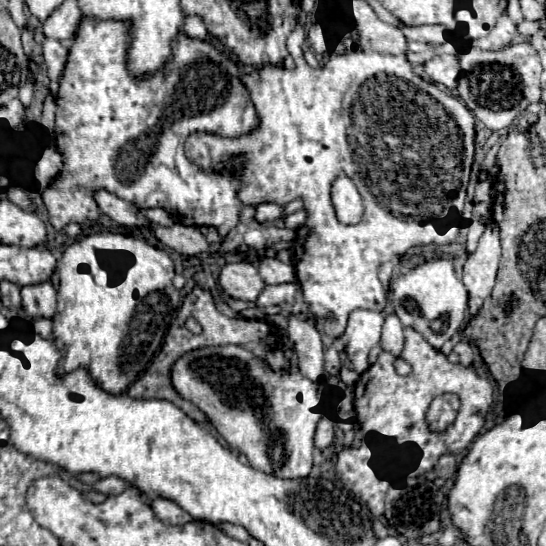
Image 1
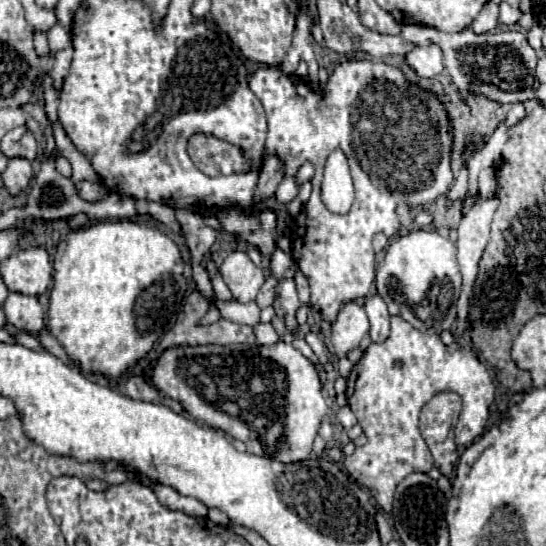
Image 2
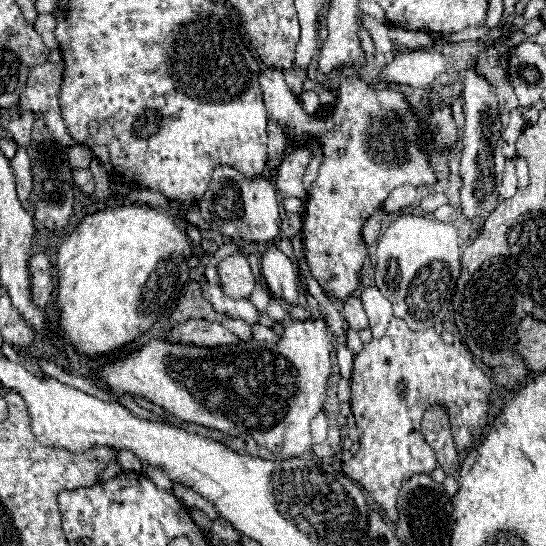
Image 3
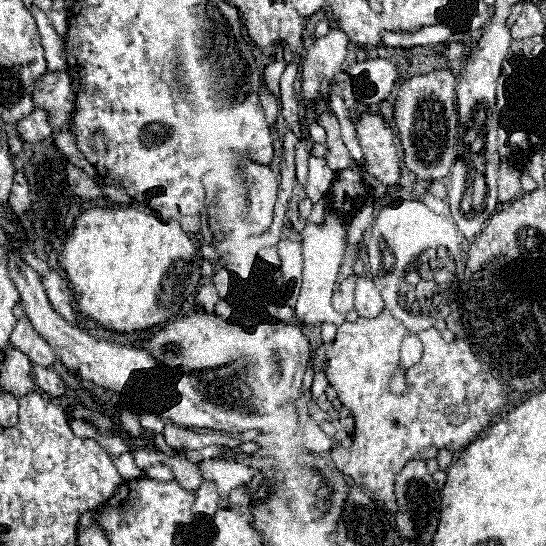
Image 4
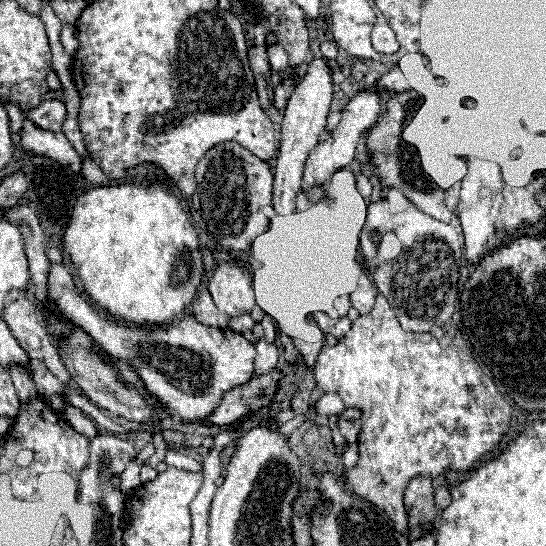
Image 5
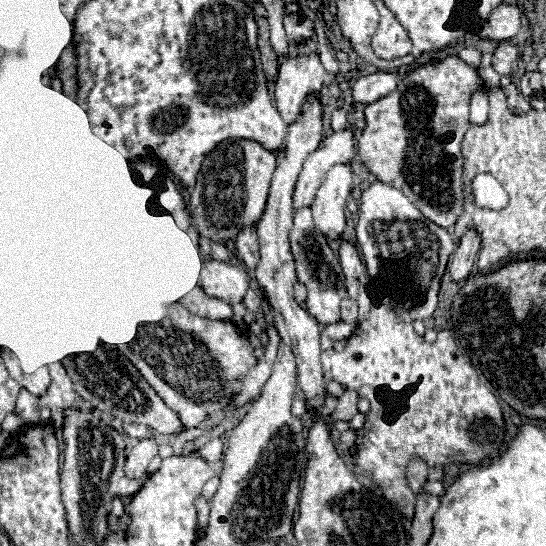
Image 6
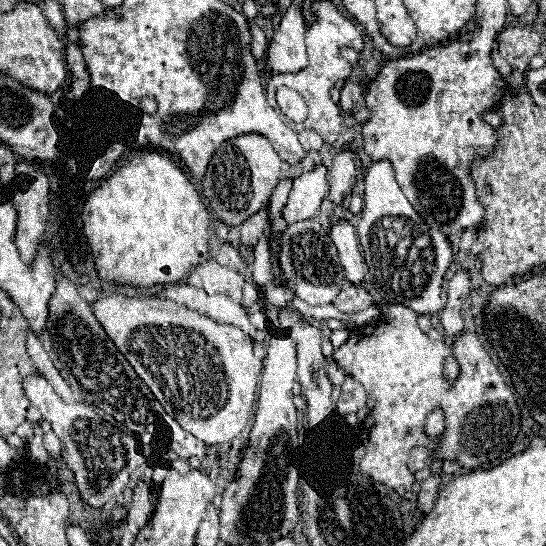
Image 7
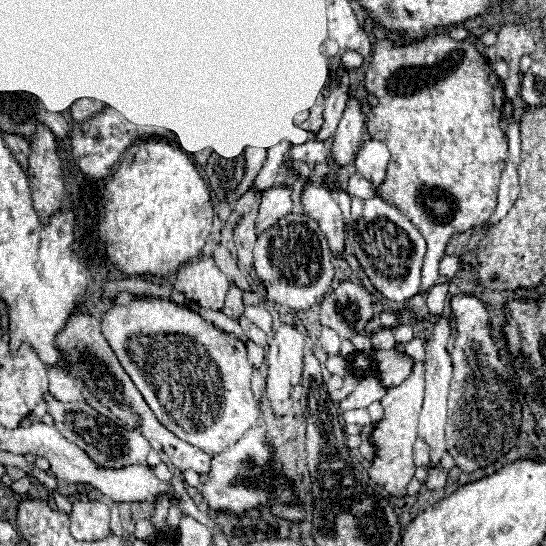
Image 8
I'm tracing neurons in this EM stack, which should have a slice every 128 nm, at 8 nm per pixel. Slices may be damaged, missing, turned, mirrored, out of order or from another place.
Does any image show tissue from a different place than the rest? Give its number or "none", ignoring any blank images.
none

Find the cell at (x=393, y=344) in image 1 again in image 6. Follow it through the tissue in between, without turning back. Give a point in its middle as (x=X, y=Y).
(x=354, y=270)

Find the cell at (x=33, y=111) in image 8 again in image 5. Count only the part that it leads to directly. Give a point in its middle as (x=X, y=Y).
(x=54, y=144)

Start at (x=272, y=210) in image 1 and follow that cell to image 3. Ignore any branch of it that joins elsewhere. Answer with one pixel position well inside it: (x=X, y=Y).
(x=290, y=175)

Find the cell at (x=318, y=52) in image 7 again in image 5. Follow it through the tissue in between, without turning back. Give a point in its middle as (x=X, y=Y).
(x=282, y=95)

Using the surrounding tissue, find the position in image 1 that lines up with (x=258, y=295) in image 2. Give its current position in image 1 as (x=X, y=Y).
(x=257, y=298)

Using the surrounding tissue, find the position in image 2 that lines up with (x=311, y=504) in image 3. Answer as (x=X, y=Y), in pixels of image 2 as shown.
(x=310, y=498)

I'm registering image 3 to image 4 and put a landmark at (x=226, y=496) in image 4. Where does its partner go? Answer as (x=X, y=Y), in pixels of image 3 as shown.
(x=222, y=495)

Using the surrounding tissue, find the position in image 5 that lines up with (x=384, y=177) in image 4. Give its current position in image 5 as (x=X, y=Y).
(x=382, y=187)

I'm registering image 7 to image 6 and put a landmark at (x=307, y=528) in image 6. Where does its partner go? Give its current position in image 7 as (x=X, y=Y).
(x=308, y=532)

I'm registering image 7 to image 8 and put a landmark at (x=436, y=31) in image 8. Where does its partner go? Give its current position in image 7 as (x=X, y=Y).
(x=443, y=34)

